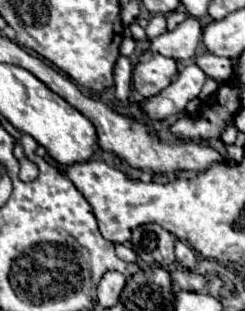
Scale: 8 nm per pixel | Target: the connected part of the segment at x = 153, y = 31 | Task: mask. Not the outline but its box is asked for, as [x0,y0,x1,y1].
[145,16,165,38]

